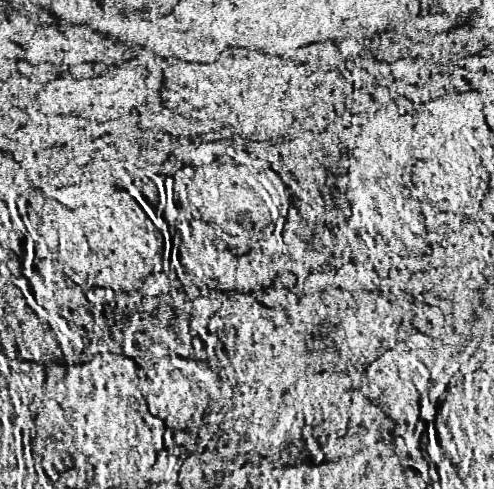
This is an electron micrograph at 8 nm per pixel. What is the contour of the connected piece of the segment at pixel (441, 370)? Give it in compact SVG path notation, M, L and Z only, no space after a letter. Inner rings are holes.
M412 333L398 341L394 347L386 349L366 367L360 383L360 393L376 403L396 423L414 423L419 419L429 421L436 413L440 395L448 383L458 377L458 367L460 357L450 343L422 333Z

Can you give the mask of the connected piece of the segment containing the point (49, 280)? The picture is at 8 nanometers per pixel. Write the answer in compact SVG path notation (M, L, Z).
M42 259L38 263L34 273L28 277L28 289L32 291L36 303L50 311L72 311L86 303L86 291L74 285L54 259Z

